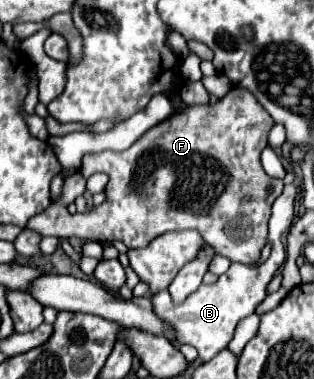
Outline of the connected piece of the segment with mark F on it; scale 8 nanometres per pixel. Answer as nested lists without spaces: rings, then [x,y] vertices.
[[[238,87],[212,105],[182,105],[180,113],[150,128],[128,151],[102,151],[98,155],[84,157],[80,167],[84,177],[90,177],[96,171],[110,177],[104,191],[106,201],[102,205],[82,217],[70,217],[68,221],[46,221],[46,211],[42,211],[40,215],[34,215],[34,219],[28,219],[24,229],[58,239],[74,235],[86,241],[122,241],[130,249],[146,247],[154,237],[166,231],[196,229],[204,243],[212,245],[218,255],[244,265],[254,265],[266,245],[270,207],[282,193],[282,181],[268,177],[260,165],[260,153],[268,145],[266,135],[272,125],[272,117],[264,111],[264,107],[260,107],[256,97]]]

